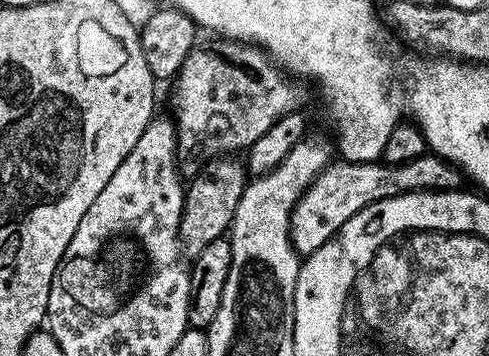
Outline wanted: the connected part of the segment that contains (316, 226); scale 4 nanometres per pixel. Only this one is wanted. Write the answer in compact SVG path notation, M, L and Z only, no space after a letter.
M432 151L398 165L386 165L380 160L337 159L325 166L325 170L305 188L304 195L297 201L297 206L289 215L289 238L298 254L308 255L323 247L323 243L330 241L341 230L343 223L347 223L347 219L371 203L404 193L457 191L462 188L461 181L461 170Z

